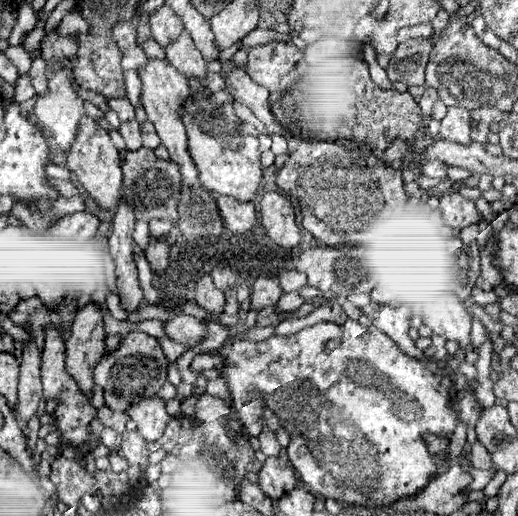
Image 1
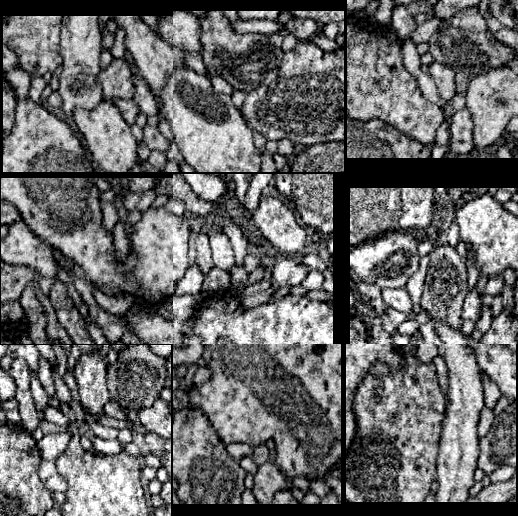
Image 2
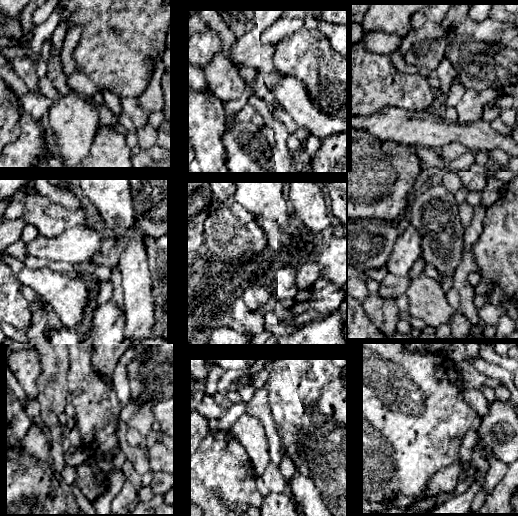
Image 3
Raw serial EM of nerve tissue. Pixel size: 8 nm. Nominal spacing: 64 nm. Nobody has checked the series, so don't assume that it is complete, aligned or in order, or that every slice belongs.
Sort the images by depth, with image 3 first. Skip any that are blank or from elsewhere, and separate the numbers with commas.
3, 1, 2

